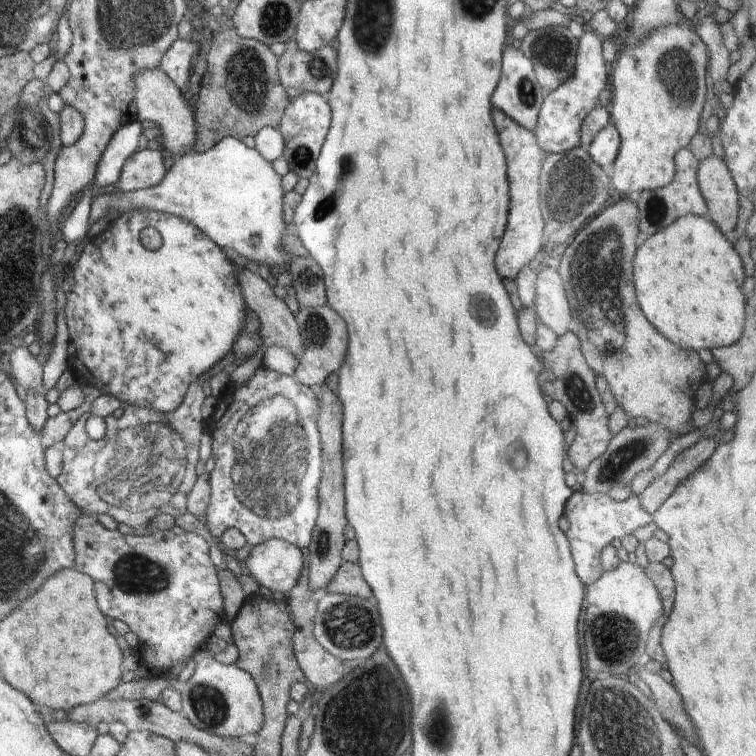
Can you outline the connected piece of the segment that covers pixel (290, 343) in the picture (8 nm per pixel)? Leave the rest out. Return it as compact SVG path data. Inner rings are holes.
M238 267L237 276L245 306L252 310L260 322L260 339L262 340L262 345L265 349L274 346L283 347L300 360L303 354L303 343L299 327L294 314L290 312L285 302L276 296L273 290L274 288L261 275L252 274L252 272Z

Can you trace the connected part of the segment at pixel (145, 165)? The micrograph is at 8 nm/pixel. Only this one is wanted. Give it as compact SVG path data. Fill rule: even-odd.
M138 150L124 162L116 188L131 192L154 187L160 184L166 172L162 150Z

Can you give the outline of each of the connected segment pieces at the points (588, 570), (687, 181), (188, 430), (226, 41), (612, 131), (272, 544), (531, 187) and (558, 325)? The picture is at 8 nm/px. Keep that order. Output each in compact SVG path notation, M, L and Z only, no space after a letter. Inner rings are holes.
M583 491L573 492L568 498L563 513L570 521L570 530L566 532L570 540L571 556L575 565L575 572L580 576L582 584L596 582L602 572L601 553L612 540L622 539L628 534L633 534L637 529L647 526L653 517L642 507L638 491L632 491L631 496L624 501L613 500L606 493L587 494Z
M688 146L677 151L674 161L676 173L670 184L632 195L632 200L637 204L638 208L638 231L640 232L641 242L648 239L652 234L663 230L678 218L687 215L708 218L707 205L697 184L699 161L692 155Z
M196 380L187 389L181 406L173 412L162 413L145 407L126 405L120 418L112 415L104 418L106 436L99 441L92 440L85 431L89 414L80 416L62 442L62 468L57 481L81 512L108 515L114 522L122 522L136 533L144 533L148 522L158 514L168 514L174 518L182 516L187 512L187 496L197 479L200 436L205 428L205 422L201 418L204 400L203 388Z
M235 28L230 30L214 31L209 35L210 52L208 52L208 69L200 82L200 92L196 96L195 142L193 151L202 153L211 150L225 137L242 140L246 136L254 137L262 128L279 129L285 109L289 104L289 97L279 82L276 56L267 45L253 39L243 38L236 33Z
M610 122L602 131L599 131L590 142L588 155L602 168L610 170L617 158L621 141L619 133Z
M274 537L253 547L250 556L240 565L240 569L247 572L259 586L268 588L276 595L286 596L298 584L303 566L305 565L303 565L301 548Z
M492 108L492 120L500 138L500 146L506 154L506 170L508 170L508 188L510 188L510 212L508 226L502 236L500 248L496 252L496 270L500 278L514 281L518 272L529 265L533 259L538 259L546 251L542 246L542 236L545 231L545 220L540 208L539 179L543 151L537 146L532 131L522 129L516 122L507 118L500 110Z
M545 267L538 272L534 310L557 337L572 329L569 303L557 270Z

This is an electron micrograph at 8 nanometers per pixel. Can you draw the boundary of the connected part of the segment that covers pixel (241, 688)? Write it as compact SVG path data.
M200 650L196 654L196 668L190 679L181 685L182 709L179 712L196 728L210 734L238 739L246 734L258 734L264 724L263 704L254 679L241 668L234 665L224 665L214 660L208 650Z

